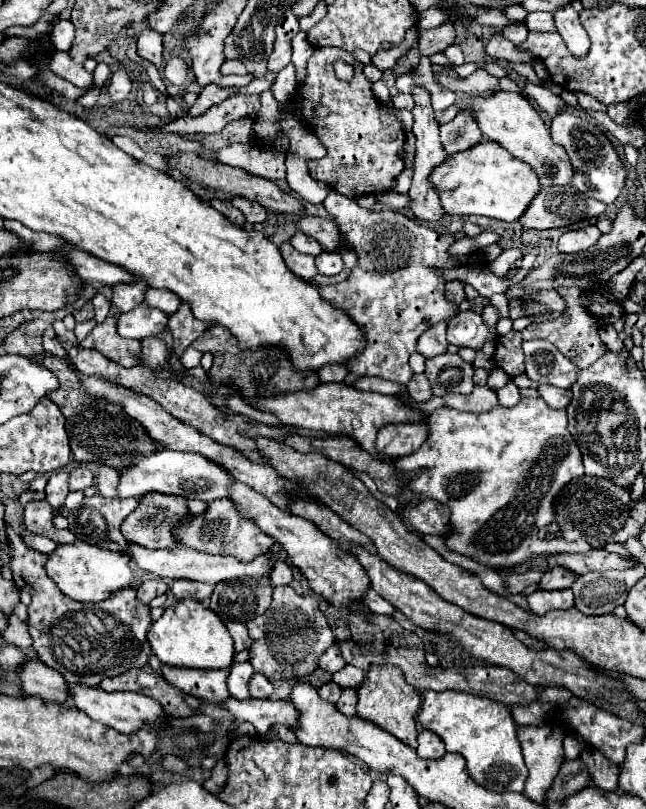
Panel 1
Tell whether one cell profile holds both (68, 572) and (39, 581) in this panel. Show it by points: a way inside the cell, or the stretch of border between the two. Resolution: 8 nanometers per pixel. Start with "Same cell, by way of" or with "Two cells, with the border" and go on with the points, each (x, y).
Two cells, with the border (48, 555), (48, 559), (45, 562), (45, 570), (49, 578), (55, 581), (59, 590), (62, 590), (73, 600), (95, 602)

